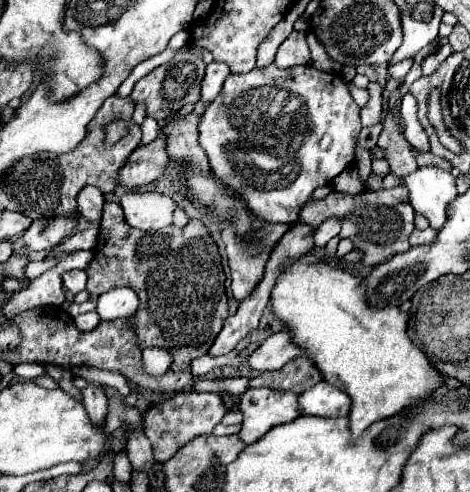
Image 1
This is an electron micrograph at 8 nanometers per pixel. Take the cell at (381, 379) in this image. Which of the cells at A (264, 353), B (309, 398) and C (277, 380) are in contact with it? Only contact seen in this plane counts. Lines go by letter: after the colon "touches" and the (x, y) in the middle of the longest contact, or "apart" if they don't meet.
A: touches (294, 342)
B: touches (343, 392)
C: touches (314, 365)

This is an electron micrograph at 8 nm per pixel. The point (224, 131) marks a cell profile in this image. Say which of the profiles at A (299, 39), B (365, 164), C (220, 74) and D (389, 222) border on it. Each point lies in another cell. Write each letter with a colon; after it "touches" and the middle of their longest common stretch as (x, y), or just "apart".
A: touches (289, 67)
B: touches (354, 154)
C: touches (221, 87)
D: touches (302, 208)

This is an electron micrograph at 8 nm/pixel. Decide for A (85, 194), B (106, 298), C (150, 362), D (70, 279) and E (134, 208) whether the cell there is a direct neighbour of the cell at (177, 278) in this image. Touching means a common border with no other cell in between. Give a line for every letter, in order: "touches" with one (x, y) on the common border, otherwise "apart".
A: touches (101, 213)
B: touches (128, 287)
C: touches (164, 351)
D: touches (86, 279)
E: touches (139, 228)

